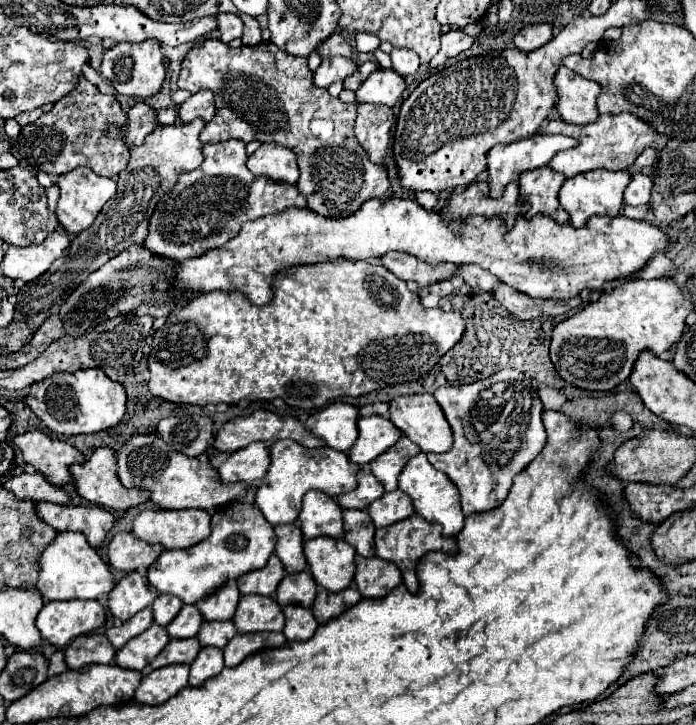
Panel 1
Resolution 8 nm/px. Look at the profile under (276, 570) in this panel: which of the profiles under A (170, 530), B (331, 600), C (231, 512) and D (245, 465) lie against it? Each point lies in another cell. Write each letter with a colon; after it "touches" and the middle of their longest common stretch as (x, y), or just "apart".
A: apart
B: apart
C: touches (256, 568)
D: apart

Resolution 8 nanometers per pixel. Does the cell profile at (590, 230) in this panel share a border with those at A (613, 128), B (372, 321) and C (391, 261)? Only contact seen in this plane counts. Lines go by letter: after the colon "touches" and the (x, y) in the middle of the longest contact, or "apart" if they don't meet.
A: apart
B: touches (272, 285)
C: touches (413, 256)

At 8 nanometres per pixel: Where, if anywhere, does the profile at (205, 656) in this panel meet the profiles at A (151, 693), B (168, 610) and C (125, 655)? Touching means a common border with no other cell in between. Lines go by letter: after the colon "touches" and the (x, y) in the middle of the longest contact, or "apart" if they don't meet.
A: touches (188, 675)
B: apart
C: apart

